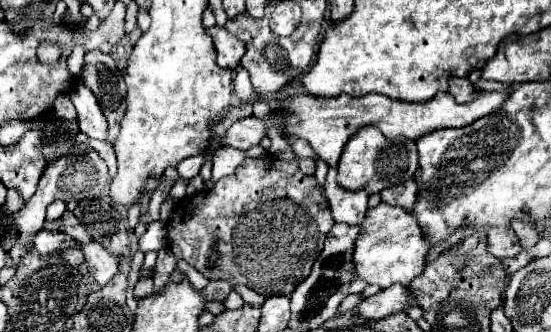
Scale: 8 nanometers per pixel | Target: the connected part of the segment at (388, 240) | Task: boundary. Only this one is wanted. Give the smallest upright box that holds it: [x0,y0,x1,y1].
[353,202,429,290]

